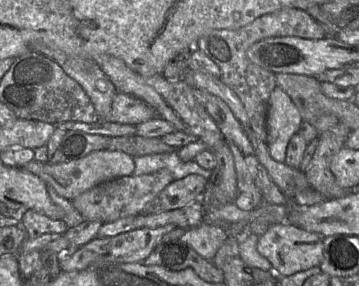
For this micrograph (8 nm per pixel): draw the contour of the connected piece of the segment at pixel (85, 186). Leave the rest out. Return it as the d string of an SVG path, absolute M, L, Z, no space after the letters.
M103 149L94 151L87 156L66 163L48 162L41 163L31 161L27 163L24 170L40 177L47 185L50 185L58 195L70 201L93 187L111 181L113 179L133 175L134 159L127 153L118 150Z

